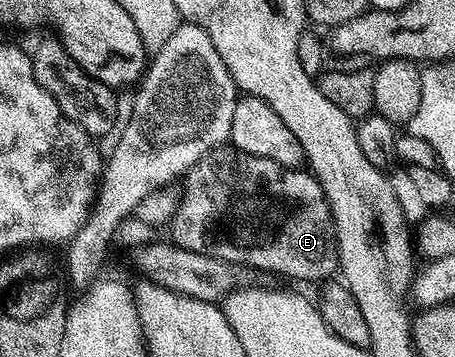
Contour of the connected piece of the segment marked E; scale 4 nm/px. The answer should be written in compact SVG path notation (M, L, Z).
M224 145L211 151L205 158L188 169L181 186L183 188L183 200L175 213L175 218L169 224L171 235L175 238L171 238L174 246L193 253L217 257L221 261L242 263L245 267L256 267L257 270L266 271L275 277L284 275L287 279L323 279L322 281L327 281L336 274L339 266L339 245L335 240L335 221L331 216L329 201L310 170L300 169L299 167L286 167L272 159L250 155L244 151L238 151L236 147Z

